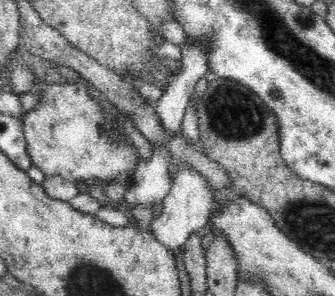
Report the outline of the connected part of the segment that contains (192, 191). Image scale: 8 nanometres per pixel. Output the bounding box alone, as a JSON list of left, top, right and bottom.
[151,162,214,256]

